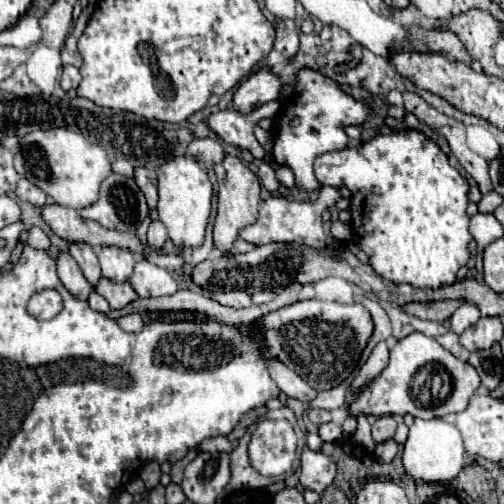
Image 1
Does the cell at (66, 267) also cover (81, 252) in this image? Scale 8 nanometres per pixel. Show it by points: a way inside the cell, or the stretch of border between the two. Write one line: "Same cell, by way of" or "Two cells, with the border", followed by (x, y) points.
Two cells, with the border (68, 251), (83, 270), (83, 275), (85, 275), (87, 281), (94, 286)

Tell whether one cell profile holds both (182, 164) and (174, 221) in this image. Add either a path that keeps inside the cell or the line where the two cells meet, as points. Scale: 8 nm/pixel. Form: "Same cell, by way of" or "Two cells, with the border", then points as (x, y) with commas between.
Same cell, by way of (190, 177)

